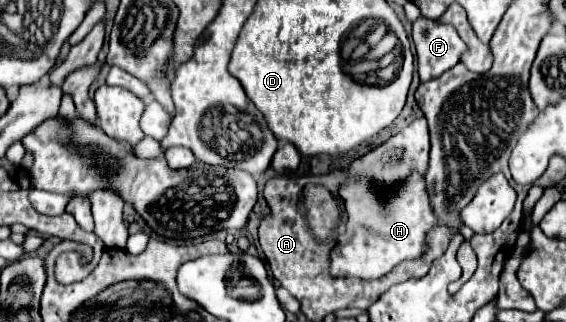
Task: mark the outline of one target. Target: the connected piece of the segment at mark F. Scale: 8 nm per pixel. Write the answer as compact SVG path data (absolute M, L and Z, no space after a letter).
M420 17L414 23L412 39L418 53L420 81L440 77L444 71L452 69L466 51L464 41L452 25L442 25L426 17Z

